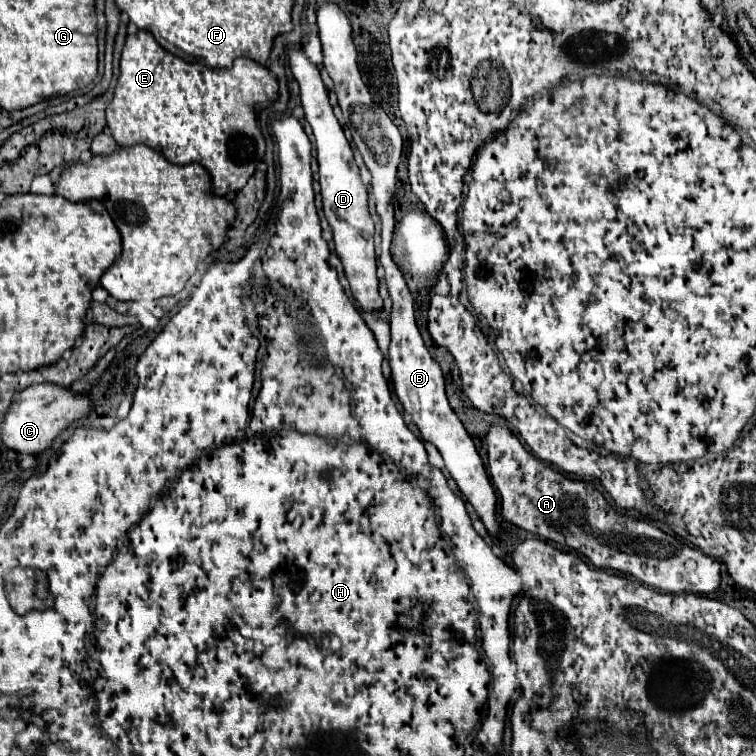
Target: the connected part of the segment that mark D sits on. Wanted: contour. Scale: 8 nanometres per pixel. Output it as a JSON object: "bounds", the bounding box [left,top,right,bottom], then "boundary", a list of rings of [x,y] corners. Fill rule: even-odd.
{"bounds":[289,48,383,312],"boundary":[[[289,48],[289,64],[291,64],[291,72],[295,80],[301,86],[301,106],[305,110],[305,118],[311,124],[313,134],[315,134],[323,212],[333,230],[337,256],[343,262],[351,292],[359,300],[361,310],[381,312],[383,300],[379,296],[379,280],[375,276],[377,260],[375,260],[375,242],[373,242],[373,220],[367,208],[367,188],[359,176],[359,168],[355,164],[351,146],[333,114],[329,96],[327,96],[327,90],[323,86],[317,66],[303,54],[301,48]]]}

